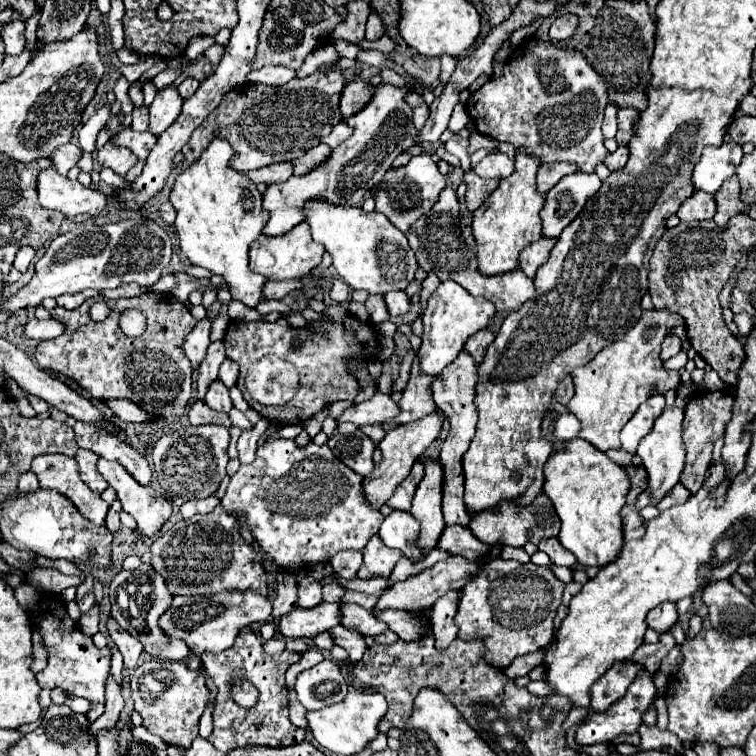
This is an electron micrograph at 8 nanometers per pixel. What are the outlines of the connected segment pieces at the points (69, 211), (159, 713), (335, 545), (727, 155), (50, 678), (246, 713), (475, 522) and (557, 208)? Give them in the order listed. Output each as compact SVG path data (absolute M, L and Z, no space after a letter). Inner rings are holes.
M55 167L41 169L37 175L37 193L43 209L61 211L67 217L89 213L99 217L107 211L107 195L83 187L79 181L71 181L57 173Z
M151 659L131 673L131 691L135 711L143 717L143 727L161 737L167 745L191 747L199 731L199 719L209 703L207 677L201 671L189 669L185 661Z
M289 439L263 441L257 447L255 461L251 465L241 465L239 471L231 477L229 489L221 505L233 515L245 511L253 537L275 559L280 569L287 572L305 570L309 564L327 563L337 551L363 551L363 547L369 543L369 539L379 531L379 525L383 523L383 515L379 511L373 511L365 503L361 491L361 475L349 471L349 467L345 467L329 451L327 445L315 445L313 441L305 447L299 447L295 441Z
M733 141L723 143L721 147L705 147L693 171L695 187L705 193L717 191L723 185L723 181L735 175L741 157L743 157L741 145Z
M39 591L39 593L41 593L41 601L35 611L43 611L43 613L37 621L37 631L47 651L47 667L41 673L37 673L39 687L41 689L61 687L69 695L85 697L87 701L105 703L105 679L111 667L109 647L99 649L93 645L89 635L81 633L79 625L69 619L67 609L63 601L57 597L57 593L51 591Z
M243 627L241 633L235 639L235 645L221 651L221 653L203 653L203 669L207 675L215 681L219 693L215 699L215 709L213 711L213 730L209 741L213 743L215 749L229 753L237 747L247 747L247 745L267 745L267 747L289 747L295 743L301 743L305 739L305 729L295 727L289 721L289 691L285 685L285 671L289 665L299 661L301 655L297 653L275 653L269 655L263 651L263 641L259 635L251 631L251 627ZM243 677L253 681L253 685L259 689L259 701L253 709L241 709L237 703L229 697L229 681Z
M539 493L533 499L533 503L529 503L527 507L519 505L519 501L513 499L513 501L497 503L497 507L493 511L485 509L485 511L477 511L477 513L473 513L473 511L467 511L467 513L471 517L471 521L469 521L471 533L487 545L501 543L501 545L511 545L511 547L523 547L527 541L537 545L541 539L559 535L559 519L557 519L551 499L545 493Z
M575 171L571 175L565 175L565 179L561 179L545 195L545 207L541 209L543 237L557 239L599 187L601 179L595 173Z

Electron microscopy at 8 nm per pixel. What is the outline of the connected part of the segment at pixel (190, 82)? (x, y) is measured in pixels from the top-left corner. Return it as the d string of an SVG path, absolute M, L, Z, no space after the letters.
M187 77L187 79L177 87L177 93L179 93L183 99L189 99L189 97L197 91L197 87L199 87L199 81Z

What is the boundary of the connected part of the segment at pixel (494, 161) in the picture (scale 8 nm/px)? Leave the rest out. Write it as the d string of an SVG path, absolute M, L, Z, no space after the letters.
M499 151L487 155L483 161L475 165L475 173L483 179L493 179L493 177L503 179L503 177L509 177L513 169L515 169L515 161Z

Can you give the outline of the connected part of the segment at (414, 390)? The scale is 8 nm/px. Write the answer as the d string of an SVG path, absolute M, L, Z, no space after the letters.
M413 361L407 389L403 391L403 397L401 397L401 401L399 401L401 415L393 417L393 419L389 421L389 425L393 425L393 427L405 425L405 423L409 423L409 421L415 421L415 419L425 417L425 415L429 415L429 413L435 411L433 393L429 391L429 383L431 383L431 381L433 381L433 377L423 375L419 363Z

